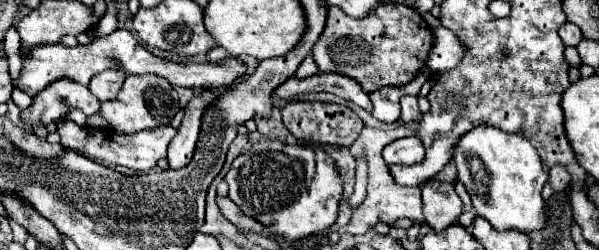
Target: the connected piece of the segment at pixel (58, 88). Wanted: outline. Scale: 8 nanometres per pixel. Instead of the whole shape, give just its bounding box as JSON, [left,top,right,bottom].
[20,78,100,134]

